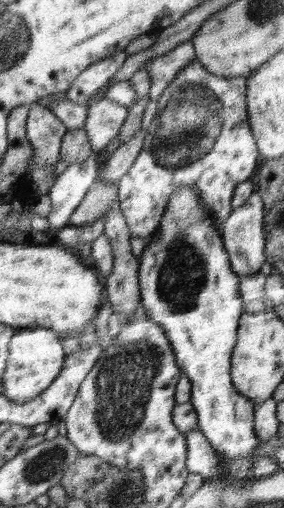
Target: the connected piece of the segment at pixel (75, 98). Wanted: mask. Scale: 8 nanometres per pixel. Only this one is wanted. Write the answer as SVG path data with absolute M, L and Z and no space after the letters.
M120 51L116 54L102 59L85 68L66 91L69 101L78 105L90 104L90 97L100 88L103 87L113 74L124 64L129 57L126 51Z

